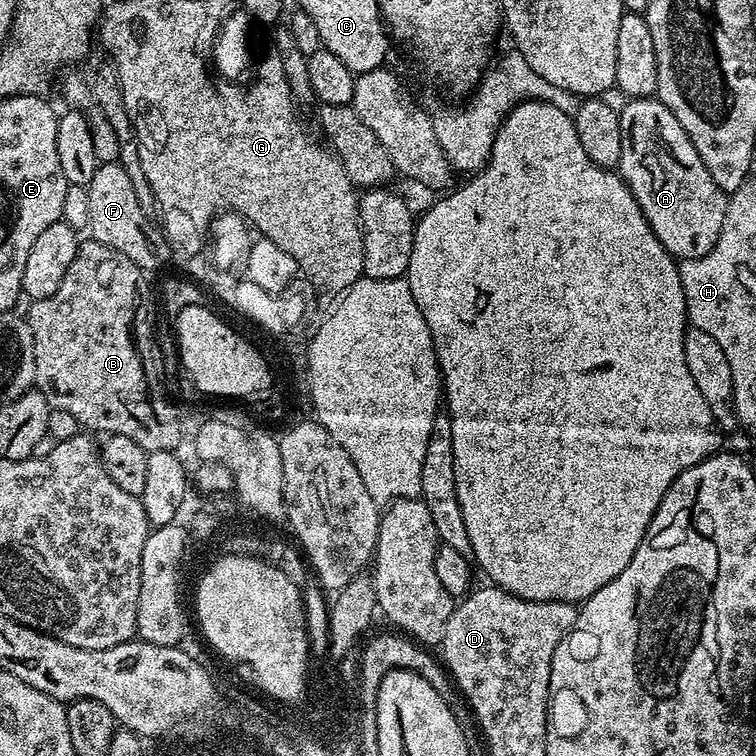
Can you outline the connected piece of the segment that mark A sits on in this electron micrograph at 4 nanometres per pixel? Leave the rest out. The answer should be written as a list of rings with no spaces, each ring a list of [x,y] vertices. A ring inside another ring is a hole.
[[[632,98],[620,112],[622,158],[618,175],[634,194],[650,230],[677,261],[706,254],[722,234],[728,196],[710,178],[694,142],[678,126],[678,118],[658,98]]]

